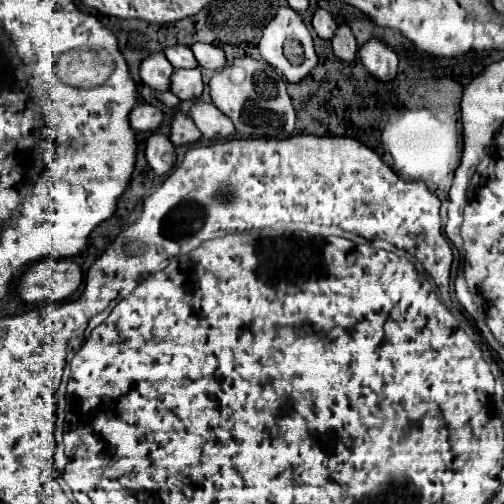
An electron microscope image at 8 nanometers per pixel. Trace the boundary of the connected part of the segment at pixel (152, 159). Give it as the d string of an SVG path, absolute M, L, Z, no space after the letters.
M151 135L147 139L145 155L147 155L149 165L153 167L153 171L157 175L169 173L173 169L173 165L175 165L175 159L177 159L175 147L173 147L173 143L165 135Z

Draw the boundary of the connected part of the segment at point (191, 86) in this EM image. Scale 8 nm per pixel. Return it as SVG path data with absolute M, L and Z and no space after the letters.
M177 69L173 73L173 85L171 85L171 93L177 95L181 101L195 101L201 97L203 93L203 79L201 79L201 71L197 69Z

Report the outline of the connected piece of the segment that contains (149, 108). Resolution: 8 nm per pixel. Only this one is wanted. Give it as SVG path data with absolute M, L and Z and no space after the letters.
M141 103L131 111L129 119L131 119L131 127L135 131L157 131L165 119L165 113L157 105Z

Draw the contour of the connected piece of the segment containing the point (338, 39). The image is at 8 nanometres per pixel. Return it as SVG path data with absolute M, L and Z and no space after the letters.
M341 25L337 29L337 35L331 39L331 47L337 59L345 61L345 63L353 63L357 57L357 45L355 45L355 37L351 33L349 27Z

